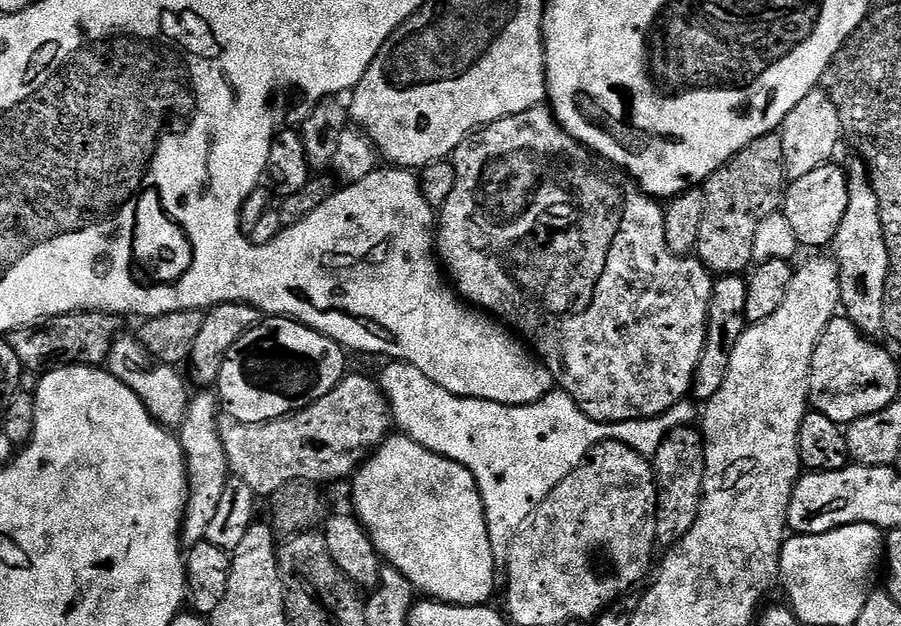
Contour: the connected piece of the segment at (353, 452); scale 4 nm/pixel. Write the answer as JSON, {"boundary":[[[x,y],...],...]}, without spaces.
{"boundary":[[[352,374],[345,375],[338,386],[318,398],[318,402],[277,420],[247,424],[229,416],[219,417],[228,471],[235,479],[246,482],[257,498],[271,498],[282,486],[296,480],[347,481],[365,459],[385,443],[388,428],[392,427],[392,413],[379,383],[373,377],[371,380],[368,376]]]}

